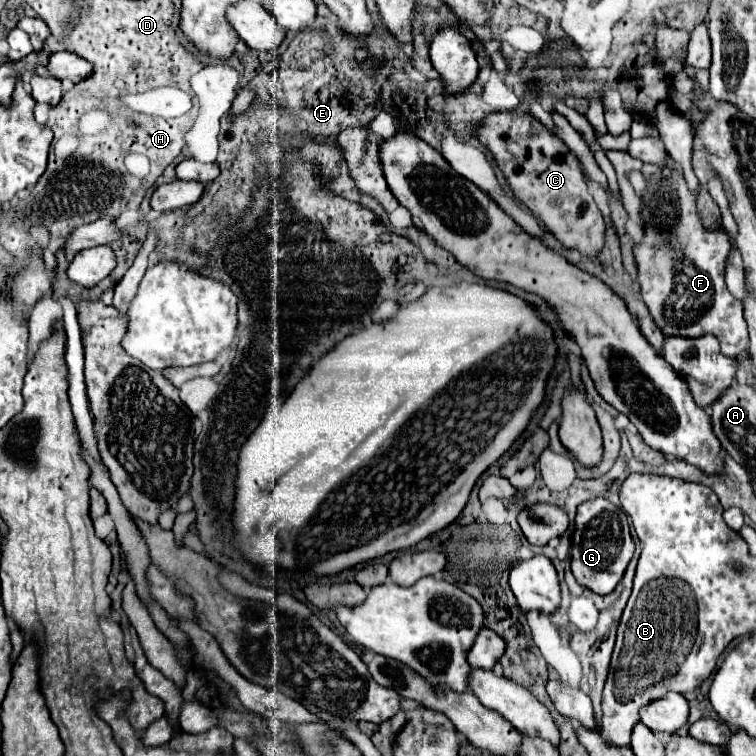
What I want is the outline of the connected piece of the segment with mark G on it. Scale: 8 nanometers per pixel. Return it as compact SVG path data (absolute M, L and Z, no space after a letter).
M601 497L579 505L575 517L575 531L571 537L571 571L579 585L587 587L597 595L609 595L621 581L633 557L633 551L635 543L629 535L627 515L621 507Z

